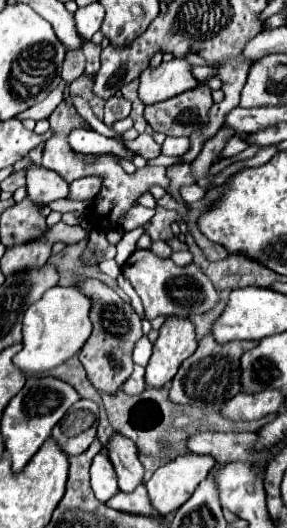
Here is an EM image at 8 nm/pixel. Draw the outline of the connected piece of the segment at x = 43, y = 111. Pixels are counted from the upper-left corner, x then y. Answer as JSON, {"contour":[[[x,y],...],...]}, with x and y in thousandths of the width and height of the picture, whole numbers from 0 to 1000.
{"contour":[[[223,153],[209,157],[202,172],[181,172],[167,188],[153,188],[146,195],[132,195],[132,199],[118,199],[118,203],[91,206],[91,214],[63,218],[63,225],[70,225],[70,229],[84,229],[84,225],[118,225],[118,229],[167,225],[167,222],[174,222],[174,214],[188,210],[188,203],[216,191],[216,172],[223,172]]]}

